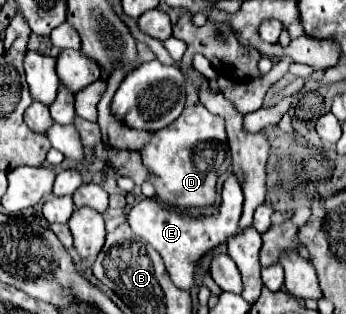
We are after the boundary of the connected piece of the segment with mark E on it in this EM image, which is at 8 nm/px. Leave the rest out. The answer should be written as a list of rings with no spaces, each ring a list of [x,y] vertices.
[[[231,174],[223,182],[221,202],[213,210],[213,214],[195,218],[187,212],[179,212],[171,206],[163,206],[155,198],[143,198],[141,202],[135,202],[135,206],[131,208],[129,226],[135,232],[135,236],[147,240],[163,256],[163,262],[167,266],[167,272],[169,272],[173,284],[179,286],[181,290],[191,290],[195,286],[195,272],[197,272],[199,260],[207,252],[215,250],[217,246],[227,244],[227,240],[237,234],[241,210],[243,210],[243,190],[241,190],[241,184],[237,182],[237,178]]]

